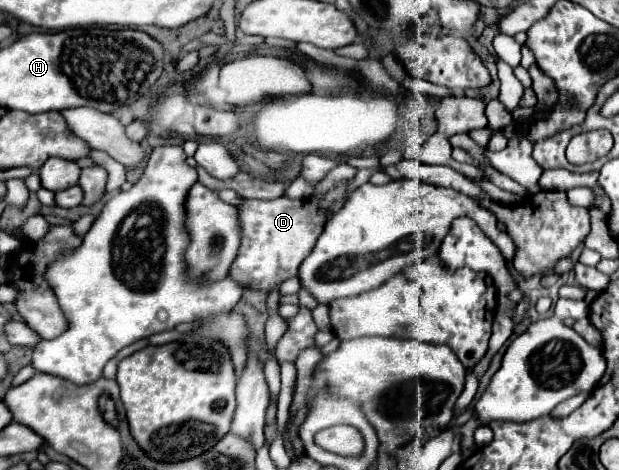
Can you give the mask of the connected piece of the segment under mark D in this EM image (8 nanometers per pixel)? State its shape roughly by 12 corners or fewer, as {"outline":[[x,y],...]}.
{"outline":[[348,184],[320,200],[244,200],[230,268],[270,292],[296,276]]}

